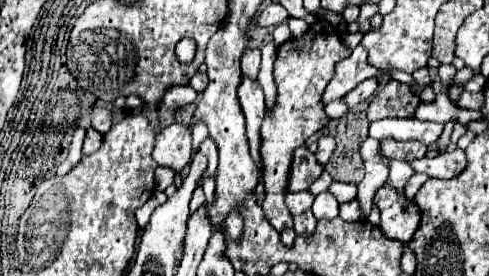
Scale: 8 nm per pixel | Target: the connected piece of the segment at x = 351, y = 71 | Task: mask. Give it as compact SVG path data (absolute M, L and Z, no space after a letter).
M358 44L348 58L344 58L336 64L336 74L324 92L324 104L330 100L336 100L336 98L342 98L352 88L356 88L362 80L377 75L378 70L374 66L368 66L366 58L368 58L368 54L366 54L364 46Z

